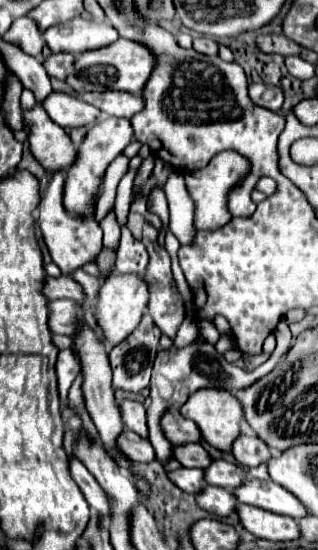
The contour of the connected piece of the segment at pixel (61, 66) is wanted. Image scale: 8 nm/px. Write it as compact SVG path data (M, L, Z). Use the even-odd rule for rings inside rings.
M52 53L44 61L44 67L46 67L50 77L64 81L68 77L68 71L74 67L74 61L76 61L76 57L72 53Z

